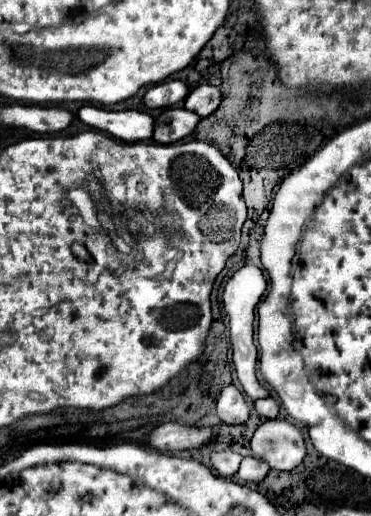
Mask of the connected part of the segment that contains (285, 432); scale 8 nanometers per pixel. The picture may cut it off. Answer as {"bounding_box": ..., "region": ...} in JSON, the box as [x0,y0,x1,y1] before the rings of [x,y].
{"bounding_box":[249,420,305,470],"region":[[[287,420],[263,422],[255,430],[249,446],[255,458],[267,462],[275,470],[293,470],[305,458],[303,434]]]}

